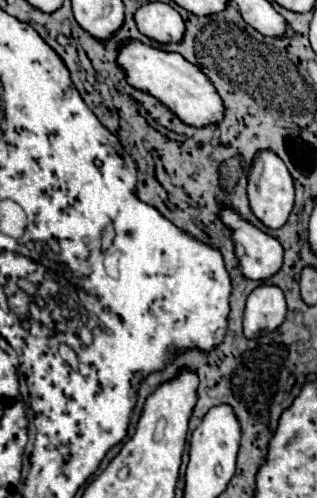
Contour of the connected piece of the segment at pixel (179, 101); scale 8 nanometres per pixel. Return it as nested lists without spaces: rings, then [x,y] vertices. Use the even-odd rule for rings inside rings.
[[[128,38],[128,40],[122,40],[118,46],[116,64],[124,72],[126,82],[132,88],[154,96],[170,112],[174,112],[184,124],[194,128],[204,128],[210,124],[220,124],[224,120],[226,106],[218,90],[214,88],[212,80],[196,64],[188,62],[182,54],[166,52],[162,48],[154,48],[140,40]]]

